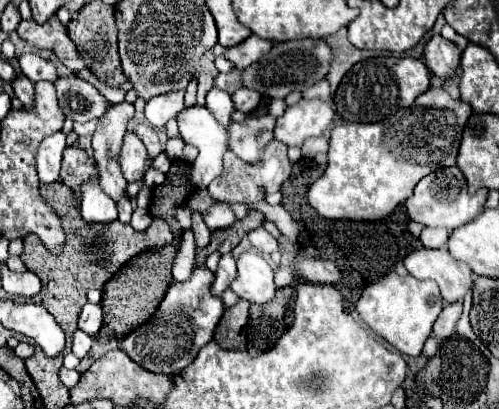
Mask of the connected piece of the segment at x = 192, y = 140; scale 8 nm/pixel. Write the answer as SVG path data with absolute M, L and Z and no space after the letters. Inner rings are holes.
M193 105L193 107L185 107L179 115L179 133L181 139L189 145L195 145L199 149L197 159L193 161L193 169L191 169L191 181L195 187L205 189L217 175L223 173L223 153L229 149L227 147L227 131L217 123L217 119L213 117L213 113L205 107L205 105Z

